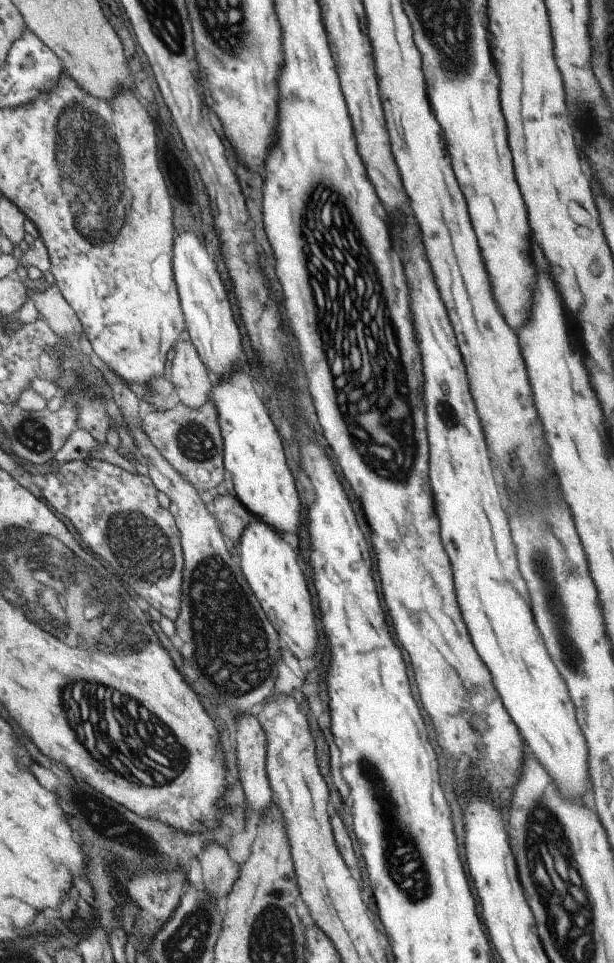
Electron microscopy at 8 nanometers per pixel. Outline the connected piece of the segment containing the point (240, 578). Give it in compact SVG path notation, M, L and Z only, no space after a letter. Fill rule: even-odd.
M109 369L100 372L110 389L111 402L123 415L128 425L128 434L134 447L145 458L149 480L157 492L163 493L170 502L168 511L172 514L180 537L182 548L182 583L180 609L174 620L174 630L183 642L178 649L182 658L191 660L191 668L197 674L197 682L213 698L221 698L229 708L234 720L235 715L251 713L254 705L265 700L273 689L277 678L278 634L267 622L265 613L247 584L240 565L234 559L227 541L220 534L215 519L209 512L209 505L200 499L198 492L183 480L181 475L161 456L161 453L148 440L141 426L141 400L129 389L128 384ZM207 656L211 666L209 674L203 674L203 658Z

